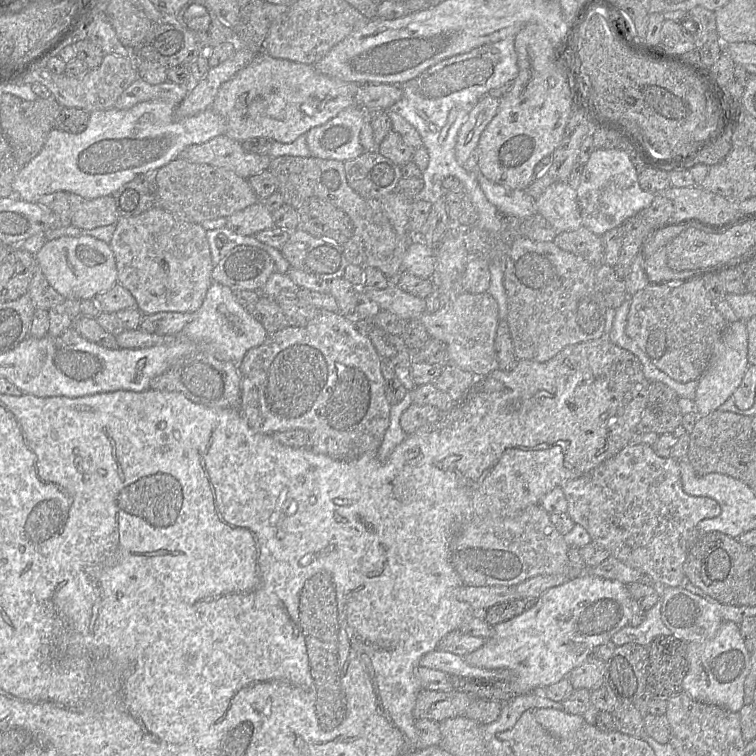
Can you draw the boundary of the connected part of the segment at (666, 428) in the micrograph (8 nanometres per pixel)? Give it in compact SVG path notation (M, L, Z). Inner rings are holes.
M650 382L647 404L636 432L672 434L681 425L683 417L678 398L678 395L665 384Z

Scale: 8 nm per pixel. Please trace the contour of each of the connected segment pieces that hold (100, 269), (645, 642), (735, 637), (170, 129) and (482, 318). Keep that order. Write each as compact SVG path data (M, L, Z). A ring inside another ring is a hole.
M65 235L47 240L35 255L36 261L49 284L69 299L94 299L117 284L117 268L109 244L85 235Z
M659 598L658 602L646 611L645 619L639 626L623 627L612 636L611 642L616 646L635 643L647 647L658 636L672 635L661 619L661 605Z
M722 621L711 639L688 642L688 671L682 681L683 691L693 700L739 712L744 705L744 681L750 671L750 653L741 637L739 625Z
M149 100L140 102L129 109L119 109L119 108L111 108L107 110L95 110L89 113L89 121L88 125L80 133L69 133L62 130L57 130L53 128L49 134L48 138L42 147L41 151L37 156L35 156L29 163L25 166L21 167L19 172L17 173L15 180L13 182L13 196L22 199L27 202L37 202L40 197L46 194L50 194L57 191L63 191L66 193L77 194L86 199L94 199L101 196L107 196L113 194L120 187L125 185L126 183L133 180L135 177L141 174L154 174L156 170L162 168L164 165L168 164L170 161L178 158L181 153L190 145L193 144L202 144L210 139L225 134L227 130L227 122L226 120L215 113L211 108L206 109L196 115L179 118L175 115L176 108L170 105L167 102L161 100Z
M461 294L449 298L432 314L424 313L418 319L425 326L431 338L436 338L447 346L449 363L471 372L476 377L484 377L498 369L494 350L494 340L499 320L498 305L488 294Z

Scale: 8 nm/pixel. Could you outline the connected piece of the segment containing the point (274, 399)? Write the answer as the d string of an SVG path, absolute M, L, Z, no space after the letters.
M319 309L316 316L306 326L303 326L303 327L288 326L286 328L283 328L275 332L274 334L269 335L262 345L251 348L245 353L245 356L242 362L238 366L238 371L239 371L239 375L241 378L241 398L240 398L239 409L241 411L242 416L245 418L245 420L247 421L248 425L252 428L252 430L260 434L273 434L275 432L283 432L283 431L294 430L294 429L301 429L301 430L306 431L310 437L310 445L308 447L300 447L300 448L309 448L310 450L318 454L324 454L333 459L340 460L340 461L351 461L351 460L355 460L366 454L374 454L374 453L377 453L378 449L380 448L383 442L383 438L389 426L389 421L390 421L391 405L385 393L385 382L384 382L382 372L381 372L381 364L382 364L382 359L377 353L370 338L366 335L361 334L357 330L355 326L355 320L353 318L344 316L339 312L332 312L329 310Z

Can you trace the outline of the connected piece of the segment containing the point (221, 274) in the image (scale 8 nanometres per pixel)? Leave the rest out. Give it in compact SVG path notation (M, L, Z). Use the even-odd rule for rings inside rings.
M240 245L230 250L214 266L212 281L228 286L232 291L260 291L275 272L272 257L264 250Z

